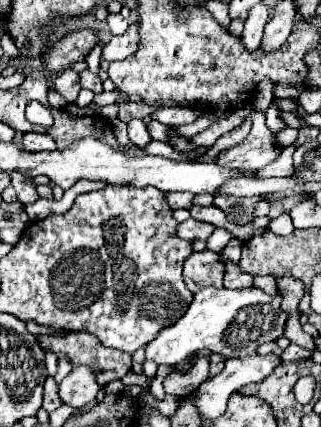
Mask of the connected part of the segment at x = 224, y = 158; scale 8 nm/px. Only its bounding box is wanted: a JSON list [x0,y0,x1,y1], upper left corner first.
[215,111,281,173]

